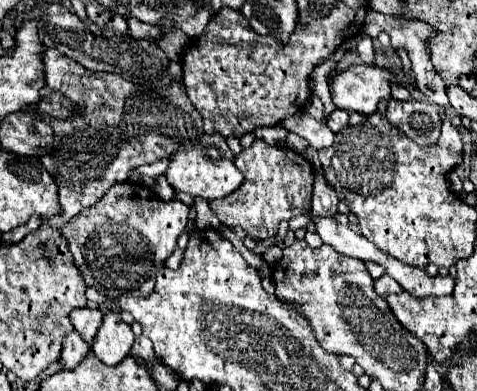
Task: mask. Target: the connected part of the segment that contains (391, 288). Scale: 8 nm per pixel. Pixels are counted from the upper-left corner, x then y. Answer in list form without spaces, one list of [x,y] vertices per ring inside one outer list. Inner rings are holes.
[[[386,273],[380,279],[376,279],[374,287],[376,287],[376,293],[382,297],[390,295],[390,293],[402,293],[402,287],[398,287],[398,283],[394,283],[394,279],[390,279],[390,275],[386,275]]]

